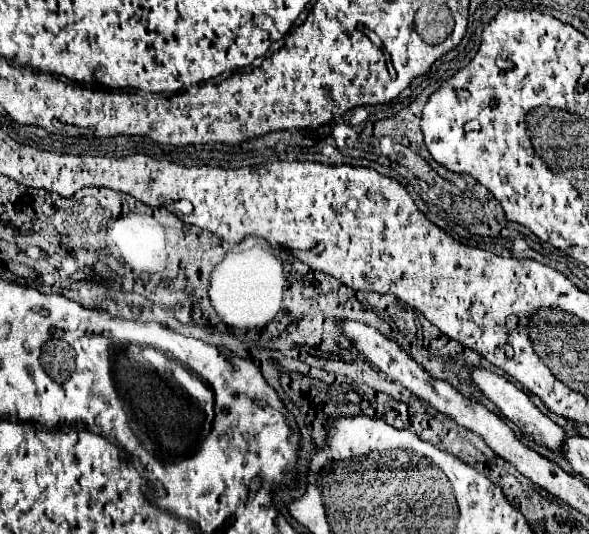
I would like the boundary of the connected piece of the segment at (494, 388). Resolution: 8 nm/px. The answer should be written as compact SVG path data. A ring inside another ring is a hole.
M472 368L472 370L470 370L470 378L472 378L472 382L480 388L480 392L482 392L488 400L492 400L494 406L498 406L498 410L506 416L506 420L510 420L512 424L516 424L516 426L522 430L522 434L532 436L532 440L534 440L536 444L544 446L544 448L550 448L550 450L558 450L558 448L560 448L560 442L564 442L564 430L562 430L556 422L552 422L546 414L542 414L524 390L516 388L516 386L514 386L510 380L506 380L504 376L498 376L498 374L494 374L494 372L490 372L490 370L484 370L484 368L478 368L478 370Z

